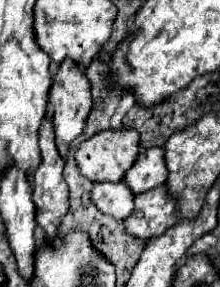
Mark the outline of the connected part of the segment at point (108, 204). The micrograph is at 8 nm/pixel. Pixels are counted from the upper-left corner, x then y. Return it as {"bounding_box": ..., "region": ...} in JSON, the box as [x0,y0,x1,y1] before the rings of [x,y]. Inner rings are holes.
{"bounding_box":[93,180,133,220],"region":[[[121,180],[115,184],[95,184],[93,186],[93,204],[101,208],[107,216],[123,220],[133,210],[133,192]]]}

